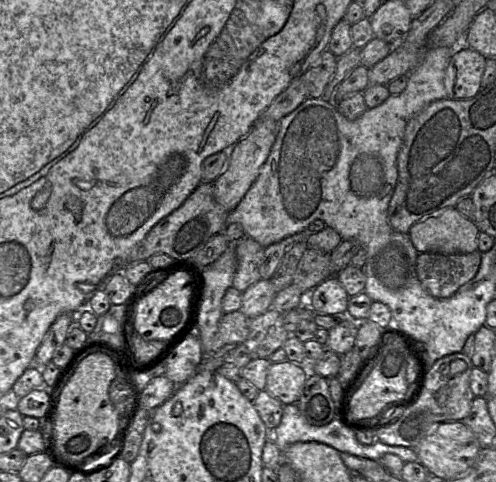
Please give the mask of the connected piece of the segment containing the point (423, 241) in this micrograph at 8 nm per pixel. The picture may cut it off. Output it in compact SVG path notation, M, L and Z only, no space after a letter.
M455 207L438 210L413 224L409 238L419 253L471 253L478 250L480 230Z

